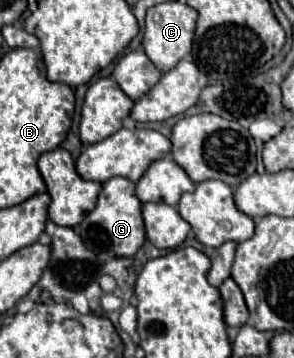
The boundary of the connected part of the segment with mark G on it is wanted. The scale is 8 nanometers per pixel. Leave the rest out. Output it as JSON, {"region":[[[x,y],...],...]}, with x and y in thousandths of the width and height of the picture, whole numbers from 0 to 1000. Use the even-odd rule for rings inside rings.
{"region":[[[381,494],[347,517],[347,539],[333,545],[327,584],[293,601],[293,612],[259,628],[265,656],[320,707],[388,701],[395,718],[449,718],[497,673],[490,617],[483,617],[483,567],[463,550],[463,511],[429,494]]]}

